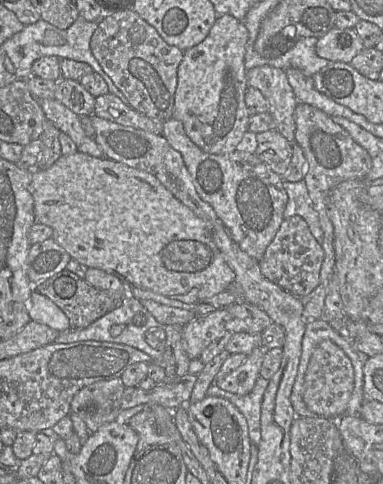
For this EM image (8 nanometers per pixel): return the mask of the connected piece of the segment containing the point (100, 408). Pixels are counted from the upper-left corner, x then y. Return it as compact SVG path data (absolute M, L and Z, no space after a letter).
M120 377L110 381L93 383L74 395L70 410L85 422L90 434L95 433L102 425L116 420L122 411L121 398L125 388Z

